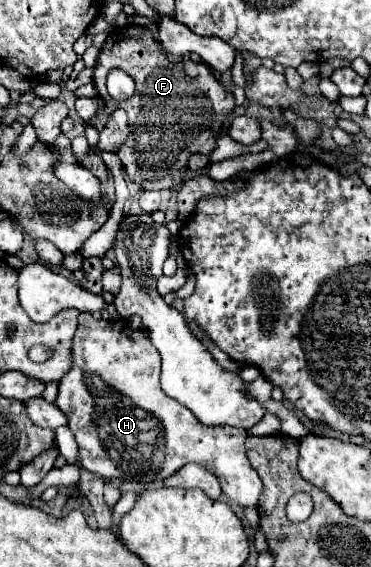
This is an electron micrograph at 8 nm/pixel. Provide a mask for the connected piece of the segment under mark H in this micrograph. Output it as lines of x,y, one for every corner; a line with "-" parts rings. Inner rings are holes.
80,313
78,329
72,339
72,365
58,383
56,407
68,417
68,427
78,443
78,461
82,469
114,479
158,483
188,463
198,463
214,473
222,491
240,507
256,507
262,491
262,479
250,467
244,441
248,433
240,427
208,427
200,423
184,405
176,403
160,389
160,355
142,329
130,329
122,319
94,319

